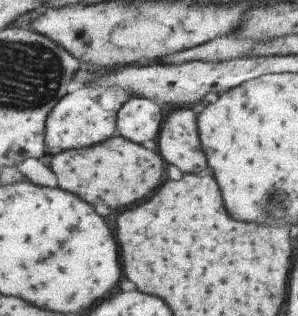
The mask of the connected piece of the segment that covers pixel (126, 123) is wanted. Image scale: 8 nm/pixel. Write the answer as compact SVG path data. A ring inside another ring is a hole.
M133 97L121 108L117 117L117 135L136 144L151 142L159 136L163 124L163 110L158 102Z

